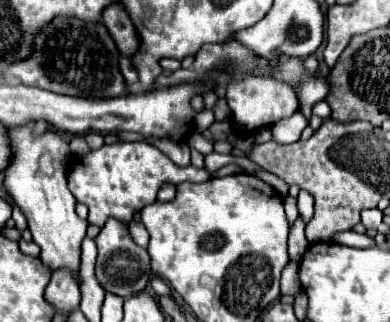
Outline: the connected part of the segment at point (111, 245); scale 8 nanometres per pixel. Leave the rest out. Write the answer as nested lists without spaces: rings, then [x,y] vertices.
[[[110,218],[106,226],[100,230],[96,236],[98,244],[98,260],[96,260],[96,278],[102,284],[106,292],[114,292],[116,296],[128,298],[134,294],[140,294],[148,280],[152,278],[152,268],[150,268],[150,254],[146,248],[134,244],[130,240],[130,232],[126,232],[126,224],[122,224],[116,218]]]

